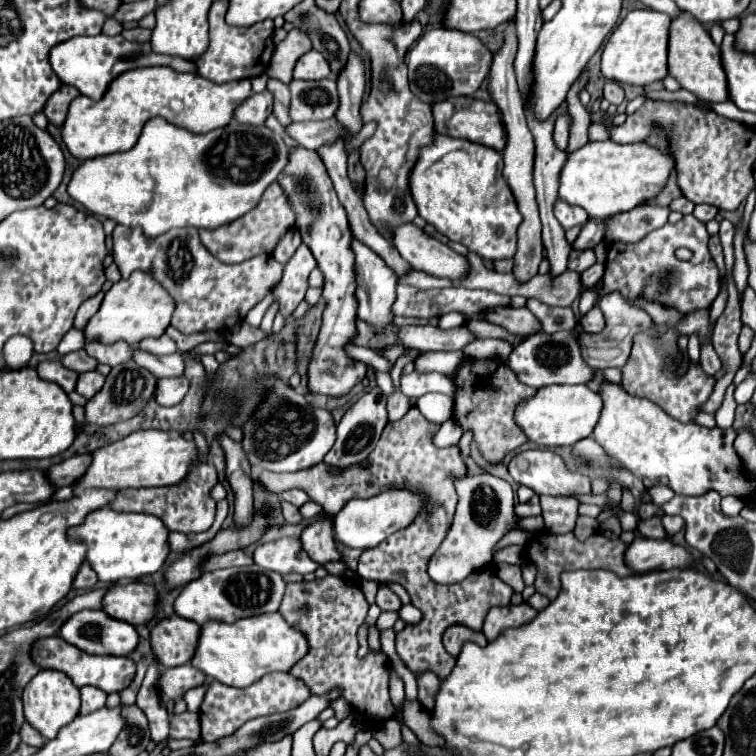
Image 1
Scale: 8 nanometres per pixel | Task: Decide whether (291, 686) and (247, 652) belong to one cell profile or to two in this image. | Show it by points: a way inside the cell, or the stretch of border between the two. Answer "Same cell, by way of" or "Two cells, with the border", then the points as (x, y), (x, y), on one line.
Two cells, with the border (208, 679), (217, 679), (224, 683), (224, 685), (244, 688), (267, 676), (268, 673), (291, 672)

